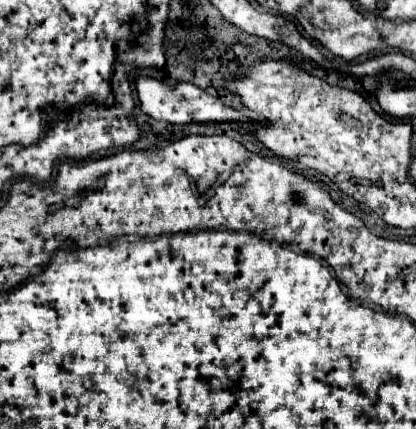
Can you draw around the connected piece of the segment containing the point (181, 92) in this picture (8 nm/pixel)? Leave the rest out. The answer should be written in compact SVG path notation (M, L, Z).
M137 77L135 79L135 87L137 87L137 95L141 101L141 111L147 113L153 119L161 119L167 123L175 123L175 125L185 125L185 123L225 123L231 121L229 115L229 107L225 107L217 97L201 91L195 85L189 83L179 83L177 87L169 87L165 83L161 83L159 79L151 79L151 77Z

